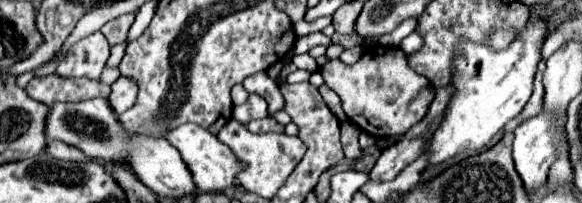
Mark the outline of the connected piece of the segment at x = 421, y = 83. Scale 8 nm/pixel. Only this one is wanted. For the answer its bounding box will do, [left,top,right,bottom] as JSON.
[320,45,434,137]

